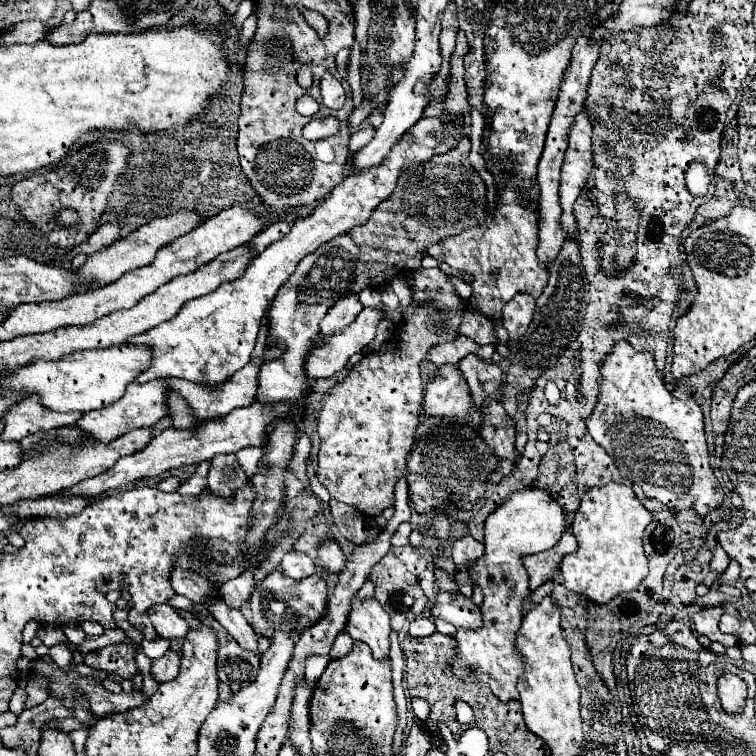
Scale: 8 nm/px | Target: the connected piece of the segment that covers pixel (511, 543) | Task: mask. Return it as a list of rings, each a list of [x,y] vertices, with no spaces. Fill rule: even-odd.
[[[535,487],[509,495],[509,499],[485,521],[485,555],[471,565],[473,583],[477,583],[485,593],[485,601],[481,605],[483,629],[457,631],[455,639],[459,645],[459,655],[455,657],[451,671],[455,671],[457,677],[461,675],[461,679],[467,675],[463,681],[479,681],[489,685],[493,695],[503,703],[519,699],[515,685],[519,675],[525,671],[523,657],[515,649],[515,633],[521,627],[523,603],[531,593],[521,559],[555,547],[569,525],[569,515],[551,497],[551,493]]]

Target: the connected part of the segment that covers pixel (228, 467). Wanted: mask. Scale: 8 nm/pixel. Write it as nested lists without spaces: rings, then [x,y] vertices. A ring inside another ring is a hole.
[[[235,455],[213,457],[211,469],[209,469],[209,489],[213,493],[219,493],[225,499],[231,499],[233,491],[245,483],[247,483],[247,475],[237,463]]]

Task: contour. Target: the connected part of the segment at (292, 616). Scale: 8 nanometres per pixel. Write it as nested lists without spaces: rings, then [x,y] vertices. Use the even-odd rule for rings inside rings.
[[[275,571],[267,575],[251,595],[251,609],[253,609],[253,629],[259,637],[271,639],[277,631],[291,633],[291,631],[305,631],[315,625],[327,613],[327,583],[321,575],[305,577],[303,581],[295,581],[285,577],[283,573]]]

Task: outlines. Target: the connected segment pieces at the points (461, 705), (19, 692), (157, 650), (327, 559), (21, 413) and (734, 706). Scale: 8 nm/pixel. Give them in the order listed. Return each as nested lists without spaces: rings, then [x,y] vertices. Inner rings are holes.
[[[457,701],[456,706],[456,719],[462,724],[469,724],[474,720],[474,714],[471,707],[464,701]]]
[[[17,687],[17,689],[15,689],[15,693],[13,693],[13,697],[11,697],[11,701],[9,701],[9,711],[15,711],[15,713],[19,715],[19,713],[23,711],[25,699],[27,699],[27,695],[25,695],[25,689]]]
[[[143,639],[140,643],[142,650],[147,653],[147,657],[151,657],[151,659],[155,659],[155,657],[161,657],[167,649],[170,648],[170,640],[168,639],[158,639],[157,641],[147,641]]]
[[[327,541],[327,543],[319,545],[319,561],[327,573],[339,575],[343,571],[347,557],[345,557],[345,553],[337,541]]]
[[[29,395],[25,401],[15,405],[5,417],[5,441],[21,441],[23,437],[37,433],[37,431],[49,431],[57,427],[69,427],[75,425],[81,419],[81,413],[59,413],[47,409],[37,395]]]
[[[727,673],[719,677],[719,699],[729,713],[737,713],[745,697],[747,697],[747,685],[737,675]]]

